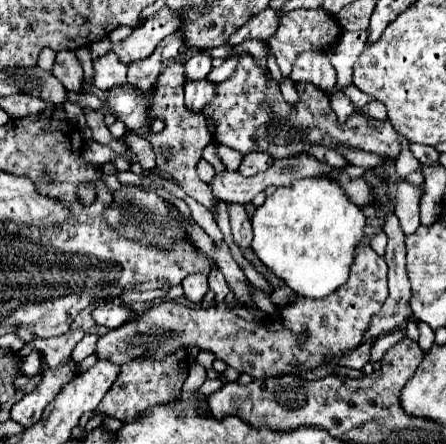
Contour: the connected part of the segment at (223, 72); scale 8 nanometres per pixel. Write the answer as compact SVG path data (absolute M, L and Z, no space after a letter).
M235 54L232 57L229 57L221 66L213 67L206 78L215 84L226 80L234 72L234 69L236 68L239 60L239 54Z

